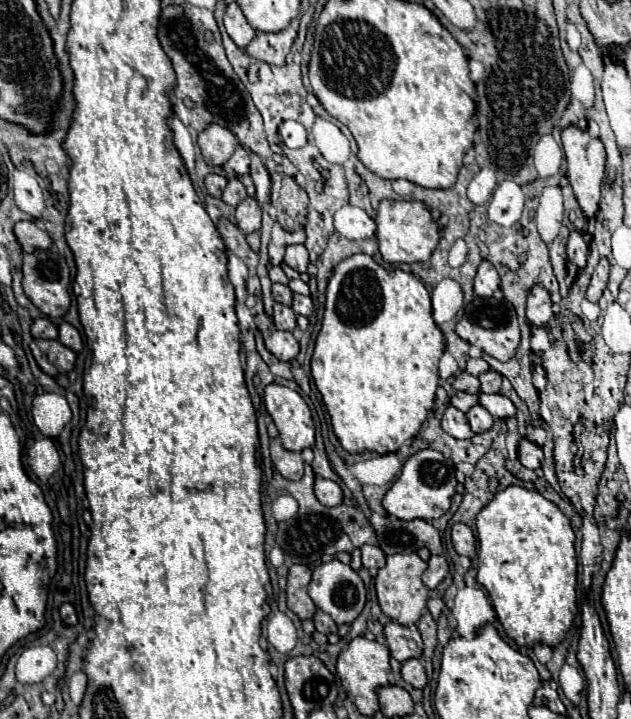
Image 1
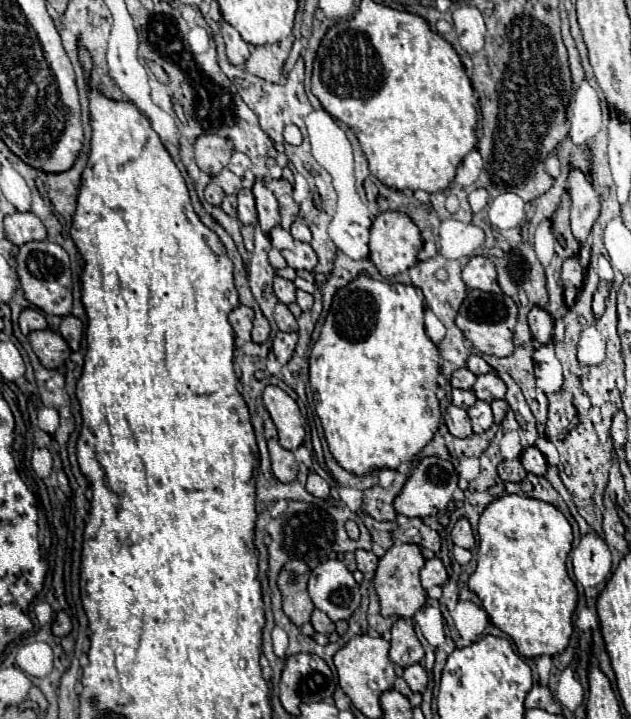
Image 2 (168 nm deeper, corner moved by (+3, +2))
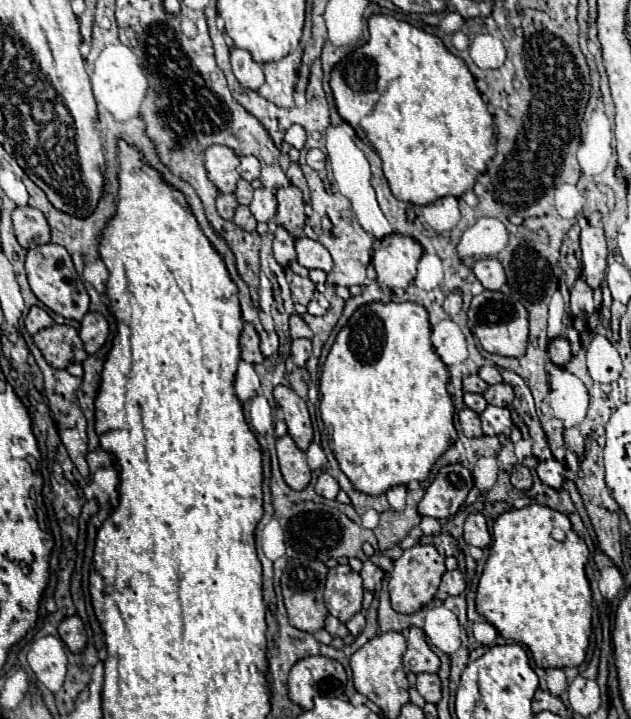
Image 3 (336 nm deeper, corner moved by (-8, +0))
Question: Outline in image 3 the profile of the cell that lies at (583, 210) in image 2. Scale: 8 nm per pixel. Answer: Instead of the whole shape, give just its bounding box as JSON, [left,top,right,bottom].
[581,225,607,289]

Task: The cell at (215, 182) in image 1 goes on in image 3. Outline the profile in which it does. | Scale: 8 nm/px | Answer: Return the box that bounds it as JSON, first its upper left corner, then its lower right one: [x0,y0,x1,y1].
[217,195,239,221]

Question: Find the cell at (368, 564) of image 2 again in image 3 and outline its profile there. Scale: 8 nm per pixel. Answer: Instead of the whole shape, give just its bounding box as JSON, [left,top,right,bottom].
[359,561,385,591]

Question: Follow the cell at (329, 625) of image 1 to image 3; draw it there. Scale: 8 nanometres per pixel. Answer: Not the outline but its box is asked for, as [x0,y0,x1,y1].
[325,617,349,637]

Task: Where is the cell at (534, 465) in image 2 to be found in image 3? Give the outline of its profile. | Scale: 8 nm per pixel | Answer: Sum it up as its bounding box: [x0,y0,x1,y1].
[537,459,565,491]

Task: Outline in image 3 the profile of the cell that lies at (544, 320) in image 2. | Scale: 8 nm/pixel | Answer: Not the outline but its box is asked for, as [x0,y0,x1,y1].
[549,337,571,367]

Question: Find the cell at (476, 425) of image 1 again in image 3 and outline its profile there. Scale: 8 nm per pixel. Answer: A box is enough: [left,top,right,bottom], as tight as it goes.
[481,405,511,435]

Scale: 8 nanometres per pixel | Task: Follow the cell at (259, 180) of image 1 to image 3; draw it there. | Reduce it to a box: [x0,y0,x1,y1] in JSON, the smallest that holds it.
[273,227,295,269]

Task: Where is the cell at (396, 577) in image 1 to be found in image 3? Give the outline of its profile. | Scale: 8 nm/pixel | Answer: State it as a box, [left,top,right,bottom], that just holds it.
[389,545,445,613]

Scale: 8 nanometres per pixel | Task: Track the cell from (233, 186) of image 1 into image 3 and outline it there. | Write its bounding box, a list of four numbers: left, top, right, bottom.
[233,207,257,231]

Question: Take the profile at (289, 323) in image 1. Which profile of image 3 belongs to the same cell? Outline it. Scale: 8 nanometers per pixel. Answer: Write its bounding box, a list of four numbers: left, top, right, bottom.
[289,313,311,339]

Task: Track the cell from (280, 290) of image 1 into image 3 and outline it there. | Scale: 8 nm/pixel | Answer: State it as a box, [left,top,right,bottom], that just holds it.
[291,275,315,305]

